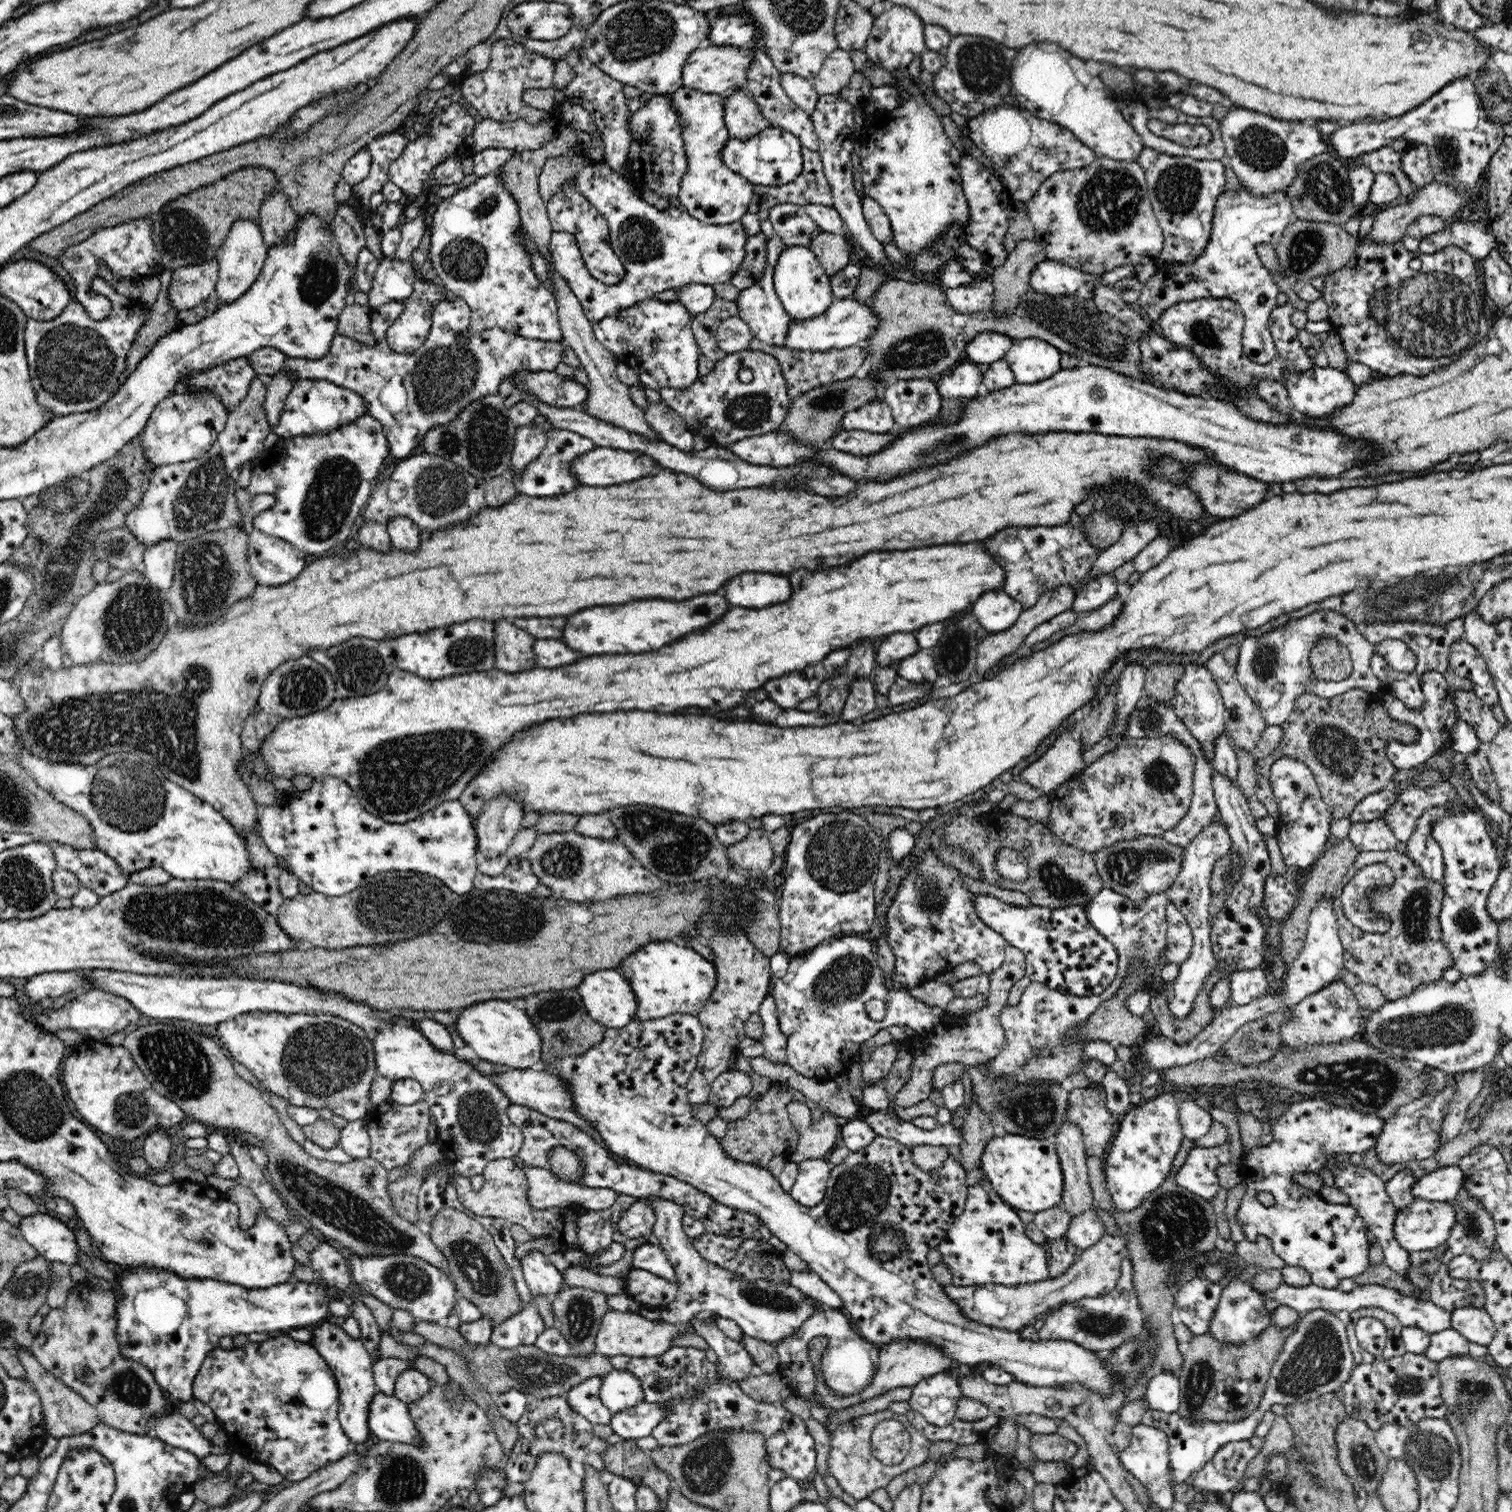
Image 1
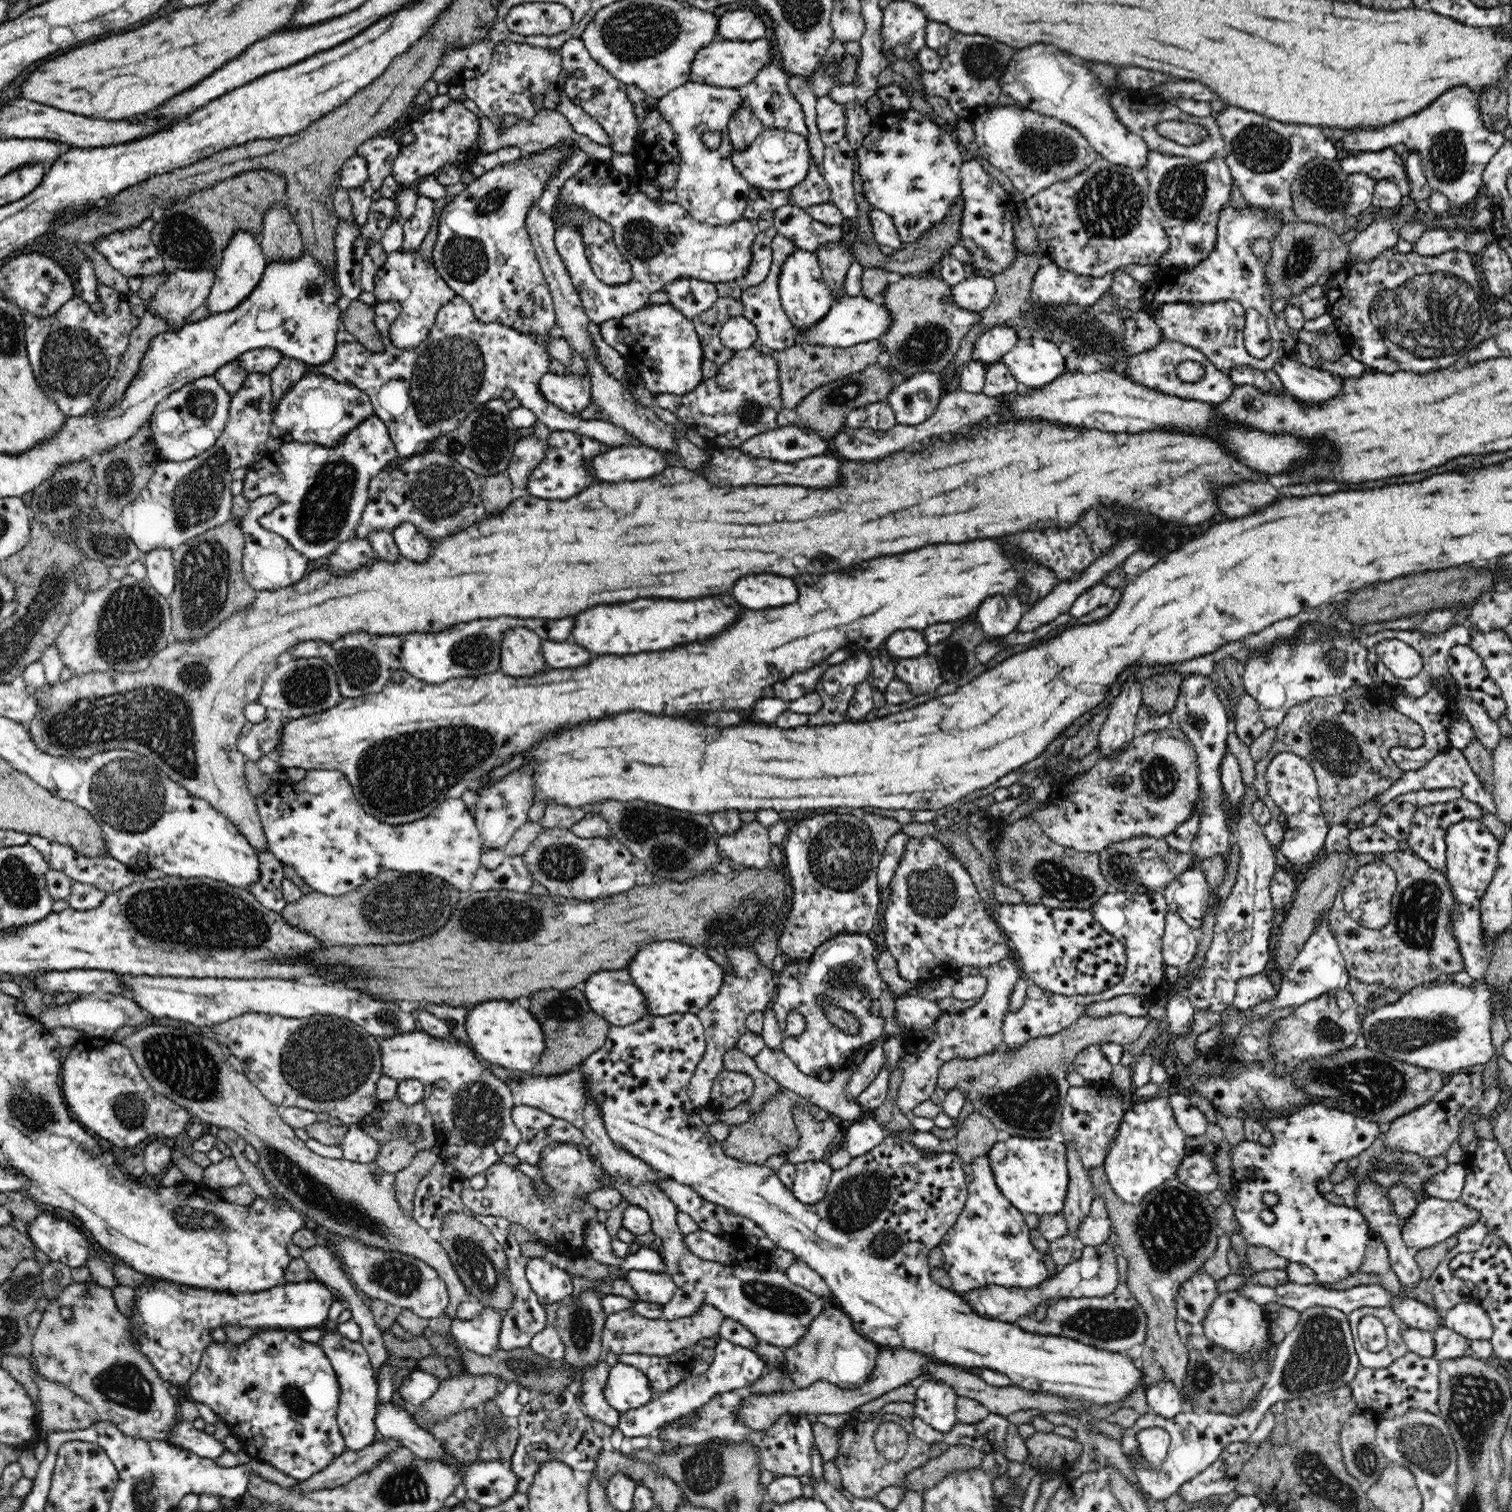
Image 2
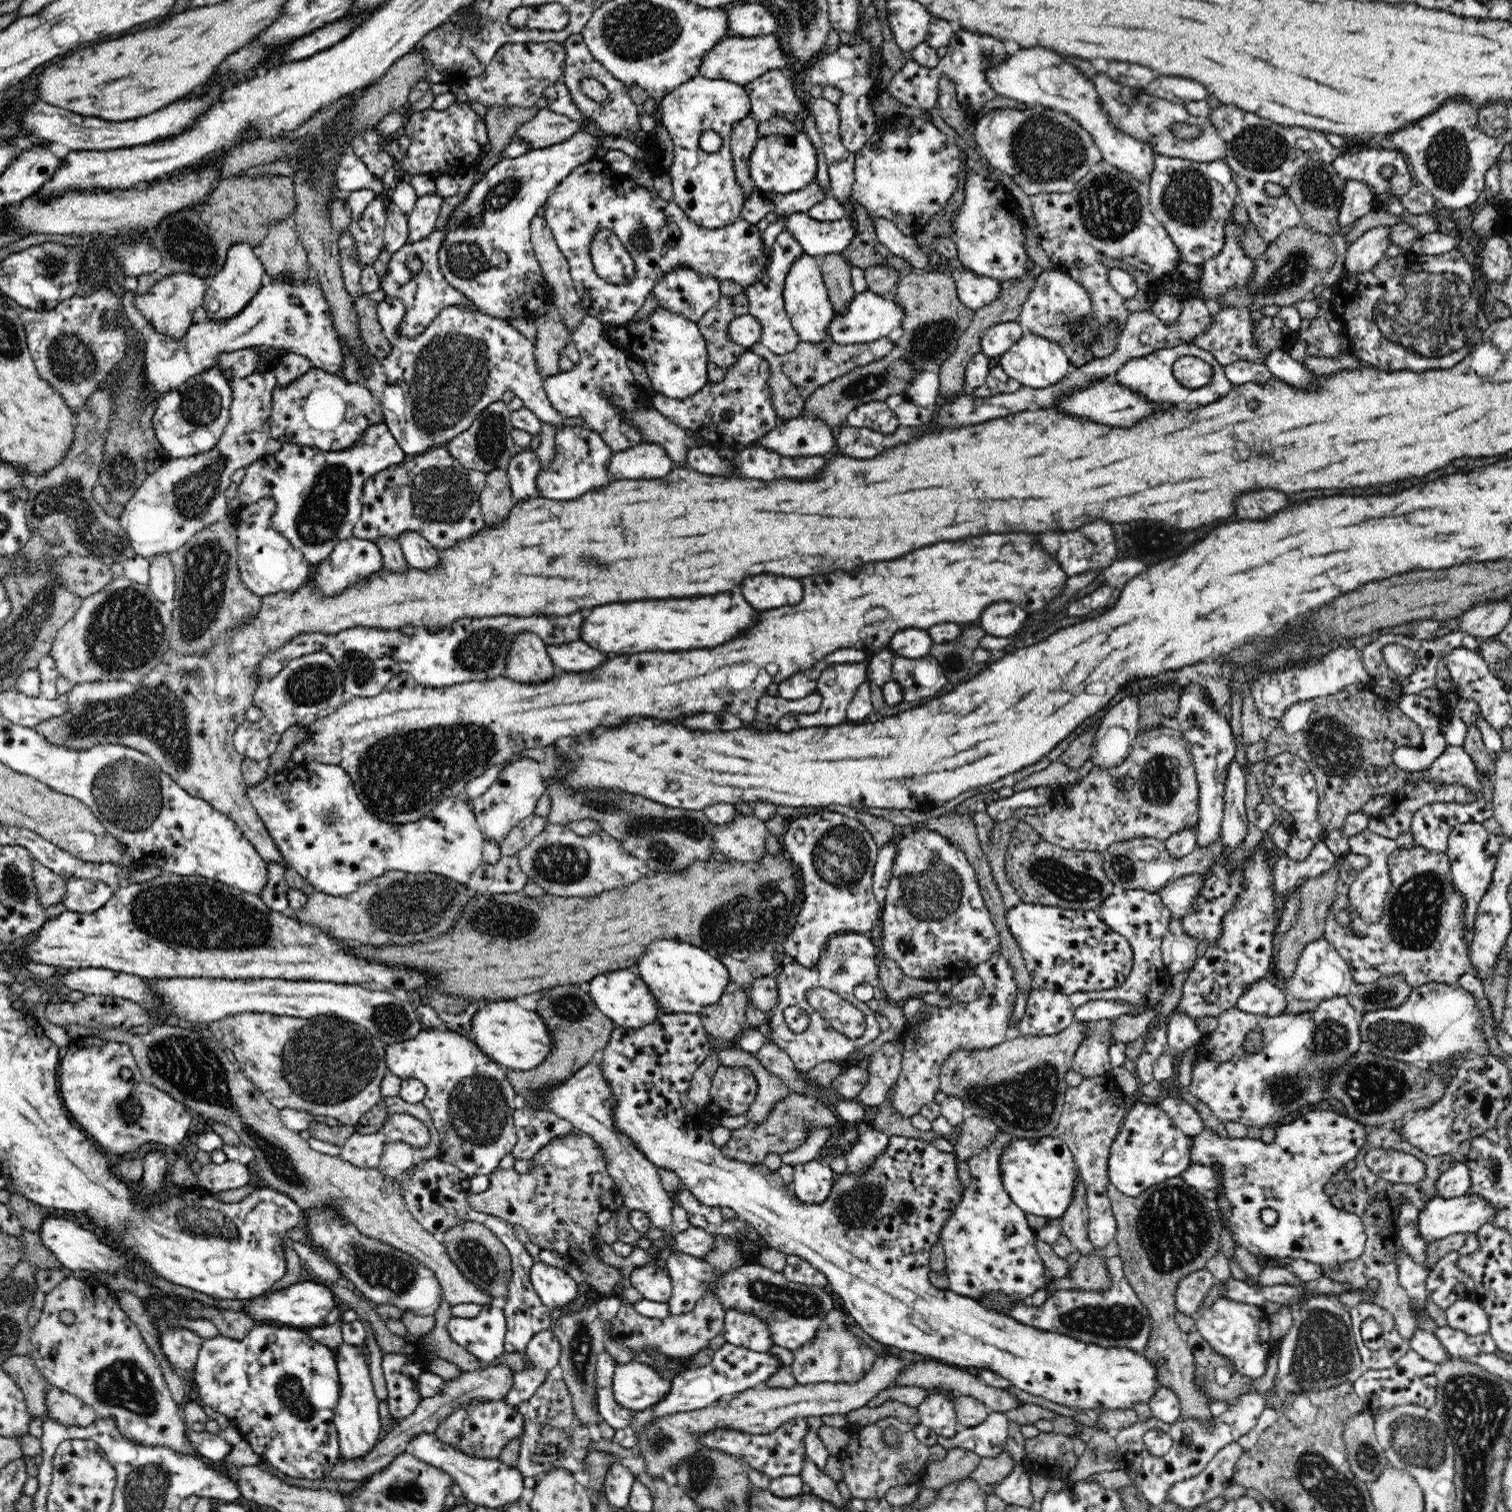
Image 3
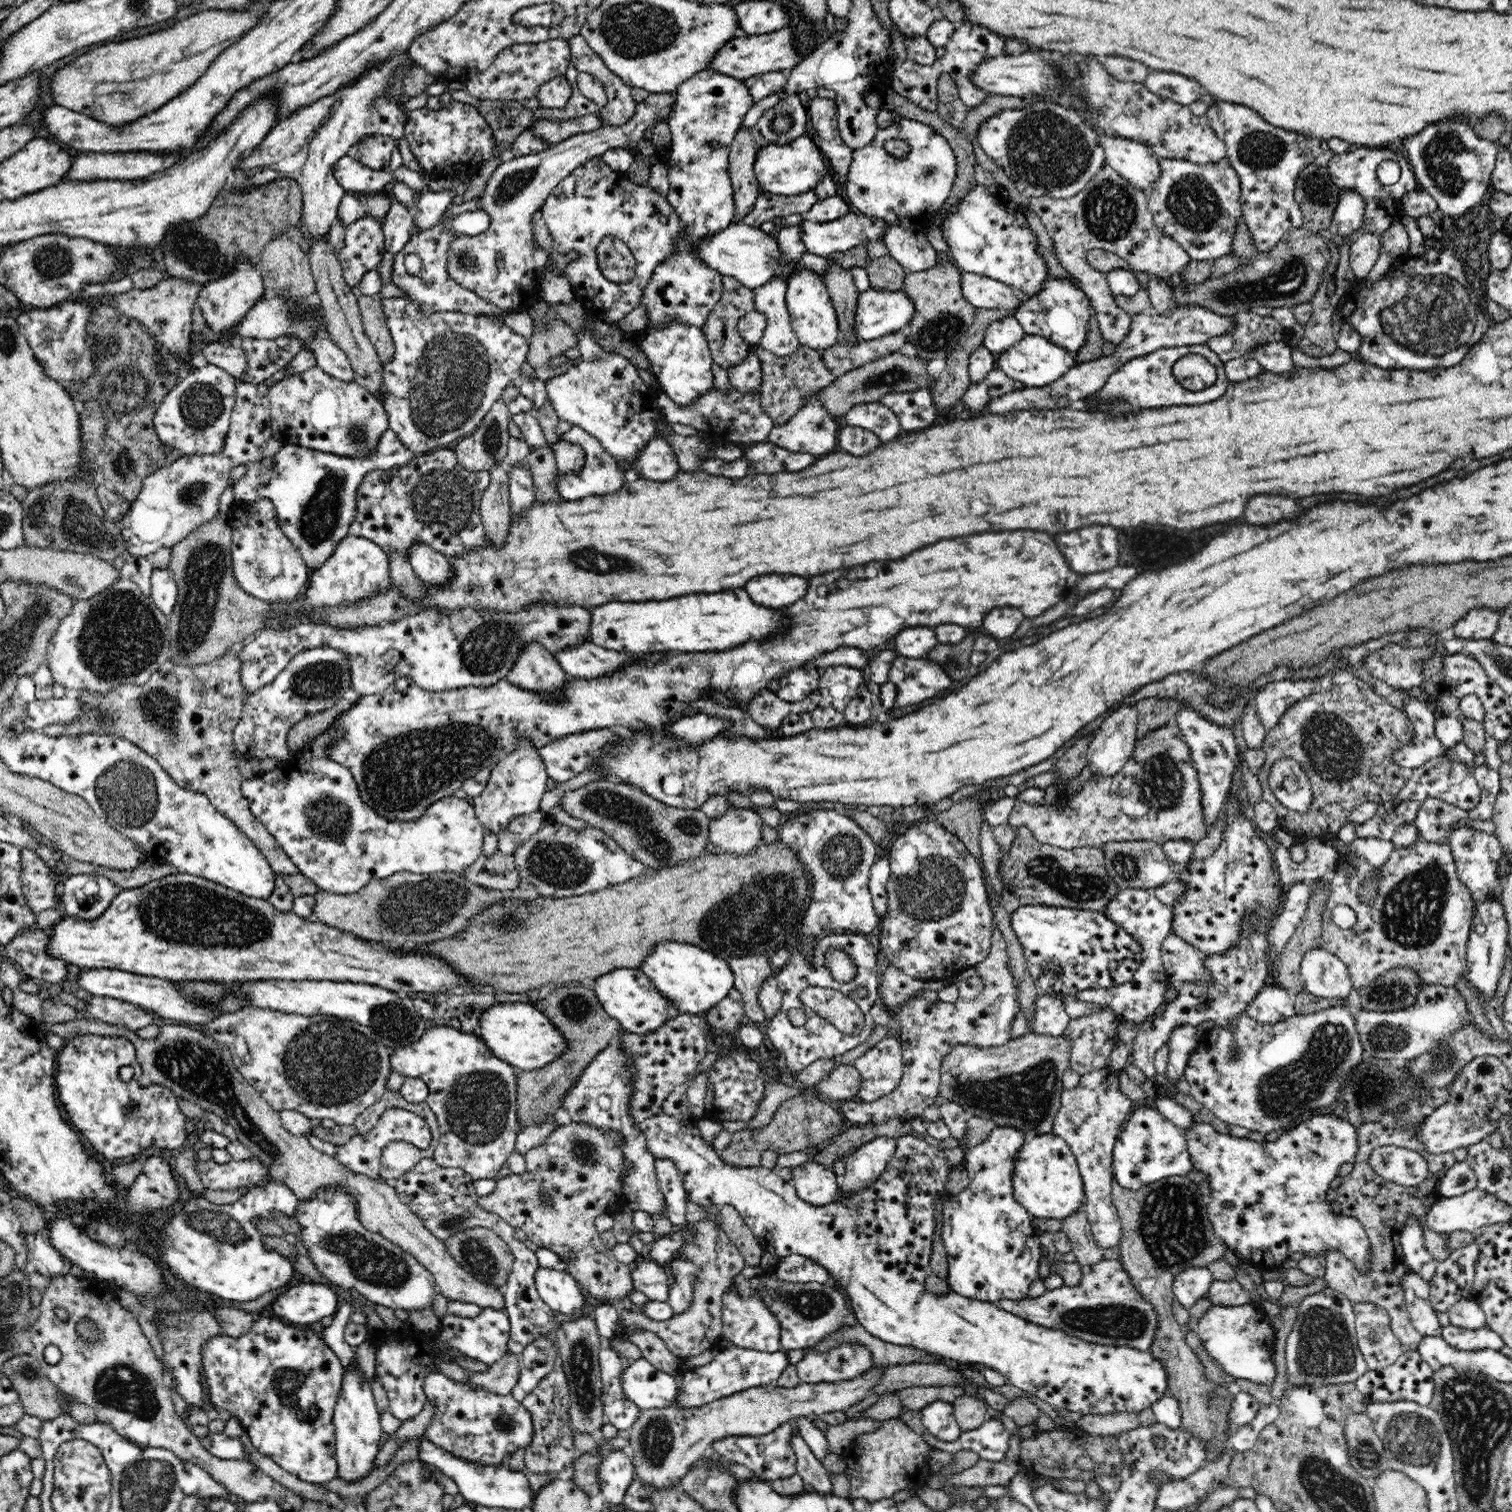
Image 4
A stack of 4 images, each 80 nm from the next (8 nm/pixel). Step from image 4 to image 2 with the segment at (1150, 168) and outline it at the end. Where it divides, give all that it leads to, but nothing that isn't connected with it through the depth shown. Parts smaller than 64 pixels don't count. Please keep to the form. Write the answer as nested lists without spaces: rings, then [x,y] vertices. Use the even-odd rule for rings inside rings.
[[[1034,44],[1016,52],[1008,64],[1008,70],[1004,70],[998,83],[1002,92],[1016,100],[1022,108],[1053,116],[1079,130],[1099,158],[1112,164],[1145,170],[1148,145],[1120,122],[1116,111],[1110,105],[1106,86],[1100,83],[1100,79],[1088,67],[1072,62],[1072,58],[1060,52],[1056,46]]]

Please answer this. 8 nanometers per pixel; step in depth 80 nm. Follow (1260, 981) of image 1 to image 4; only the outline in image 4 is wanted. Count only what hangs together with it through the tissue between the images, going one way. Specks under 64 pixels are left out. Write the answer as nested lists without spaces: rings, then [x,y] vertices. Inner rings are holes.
[[[1264,985],[1247,1004],[1246,1012],[1262,1025],[1274,1024],[1296,1015],[1292,997],[1293,995],[1282,987]]]

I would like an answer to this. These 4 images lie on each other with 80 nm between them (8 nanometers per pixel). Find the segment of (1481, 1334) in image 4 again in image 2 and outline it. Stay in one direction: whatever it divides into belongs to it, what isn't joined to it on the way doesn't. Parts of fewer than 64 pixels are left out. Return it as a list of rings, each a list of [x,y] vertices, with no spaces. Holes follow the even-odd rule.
[[[1445,1326],[1438,1328],[1433,1336],[1434,1345],[1436,1345],[1434,1358],[1439,1363],[1446,1359],[1462,1357],[1486,1360],[1493,1353],[1491,1341],[1471,1340]]]

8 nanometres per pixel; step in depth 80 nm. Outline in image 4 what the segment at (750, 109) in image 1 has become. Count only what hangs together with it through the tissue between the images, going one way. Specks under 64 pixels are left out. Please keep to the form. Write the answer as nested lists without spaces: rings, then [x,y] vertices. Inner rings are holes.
[[[741,126],[729,149],[728,170],[732,179],[736,209],[732,223],[740,223],[742,217],[752,210],[762,192],[753,167],[757,150],[751,129]]]

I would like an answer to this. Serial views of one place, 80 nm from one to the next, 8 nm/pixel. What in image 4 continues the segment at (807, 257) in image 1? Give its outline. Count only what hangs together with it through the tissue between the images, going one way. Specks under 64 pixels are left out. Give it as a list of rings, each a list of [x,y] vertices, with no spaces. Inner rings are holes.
[[[798,269],[787,278],[786,302],[791,316],[791,327],[799,343],[813,350],[828,350],[840,342],[837,314],[827,286],[819,274],[810,269]]]

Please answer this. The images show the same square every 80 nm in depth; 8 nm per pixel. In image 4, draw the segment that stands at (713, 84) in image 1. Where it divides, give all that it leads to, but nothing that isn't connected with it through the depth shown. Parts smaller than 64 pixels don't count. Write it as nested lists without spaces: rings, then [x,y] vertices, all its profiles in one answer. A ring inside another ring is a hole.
[[[788,25],[780,30],[776,30],[776,32],[768,33],[768,34],[754,34],[754,35],[740,35],[734,37],[730,42],[727,42],[726,45],[723,46],[722,49],[719,50],[718,53],[715,54],[715,57],[712,57],[711,63],[709,64],[709,68],[711,70],[715,70],[716,72],[719,72],[720,74],[726,74],[728,76],[731,76],[732,78],[738,78],[742,81],[746,80],[746,78],[752,78],[752,76],[758,76],[760,74],[766,74],[767,72],[774,72],[774,71],[783,71],[783,72],[789,72],[792,70],[800,61],[804,60],[806,58],[806,55],[808,55],[812,49],[807,49],[807,53],[805,54],[805,57],[802,58],[802,52],[800,52],[800,49],[796,49],[797,42],[793,43],[792,38],[794,38],[794,35],[792,35],[792,29],[788,27]]]

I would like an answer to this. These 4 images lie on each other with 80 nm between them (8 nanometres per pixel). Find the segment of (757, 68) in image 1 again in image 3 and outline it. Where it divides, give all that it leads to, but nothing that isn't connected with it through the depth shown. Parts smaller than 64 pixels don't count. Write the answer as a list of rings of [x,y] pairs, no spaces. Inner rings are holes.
[[[774,69],[743,86],[751,102],[752,117],[757,121],[770,120],[774,114],[783,114],[787,120],[805,116],[806,107],[794,94],[790,74]]]

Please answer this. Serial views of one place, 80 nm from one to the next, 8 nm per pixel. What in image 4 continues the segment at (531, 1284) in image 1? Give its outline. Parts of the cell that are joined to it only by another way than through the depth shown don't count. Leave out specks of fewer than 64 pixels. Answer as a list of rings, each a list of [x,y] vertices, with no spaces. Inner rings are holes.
[[[539,1266],[535,1285],[540,1299],[554,1312],[578,1313],[584,1305],[579,1282],[568,1272]]]

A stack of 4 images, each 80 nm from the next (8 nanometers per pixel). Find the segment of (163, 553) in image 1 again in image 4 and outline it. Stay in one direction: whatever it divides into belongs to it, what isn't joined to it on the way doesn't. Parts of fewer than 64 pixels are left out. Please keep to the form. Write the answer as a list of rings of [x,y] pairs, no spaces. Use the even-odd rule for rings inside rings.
[[[154,567],[151,572],[151,597],[154,599],[156,608],[160,609],[169,618],[169,621],[178,594],[177,582],[173,576],[174,573],[172,573],[172,569],[169,567]]]

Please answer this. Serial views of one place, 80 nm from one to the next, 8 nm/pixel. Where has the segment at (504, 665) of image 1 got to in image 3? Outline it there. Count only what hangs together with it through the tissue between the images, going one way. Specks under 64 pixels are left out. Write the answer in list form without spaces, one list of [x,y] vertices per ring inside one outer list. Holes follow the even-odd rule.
[[[517,634],[511,642],[504,670],[505,676],[522,683],[537,683],[558,674],[547,653],[547,644],[536,634]]]

